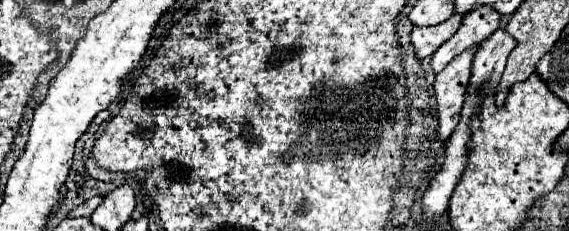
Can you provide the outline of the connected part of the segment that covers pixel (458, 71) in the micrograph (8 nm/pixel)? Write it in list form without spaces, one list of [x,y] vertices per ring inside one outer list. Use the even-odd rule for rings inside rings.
[[[475,49],[461,53],[435,77],[435,101],[437,101],[437,143],[443,143],[451,137],[453,129],[459,123],[459,113],[465,101],[465,85],[469,83],[469,61],[473,61]]]

